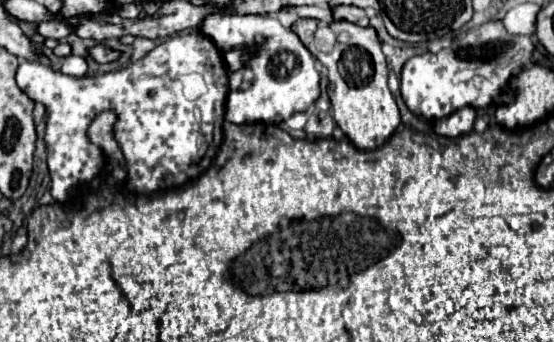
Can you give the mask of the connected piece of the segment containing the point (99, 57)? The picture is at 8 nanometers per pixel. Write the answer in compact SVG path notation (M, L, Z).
M98 44L96 48L92 48L92 56L94 56L96 62L104 64L104 62L112 62L112 60L116 60L120 54L114 52L114 50L108 50L108 48L102 46L102 44Z

